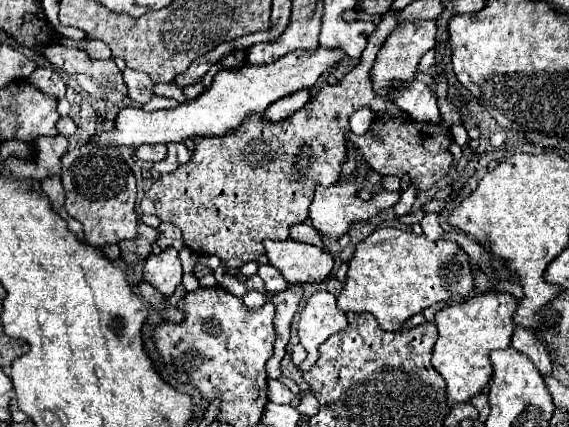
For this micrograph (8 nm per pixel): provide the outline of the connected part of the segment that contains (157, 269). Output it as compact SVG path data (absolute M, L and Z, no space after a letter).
M170 246L160 254L148 256L144 264L144 280L164 296L172 296L176 286L182 282L182 262L178 252Z

